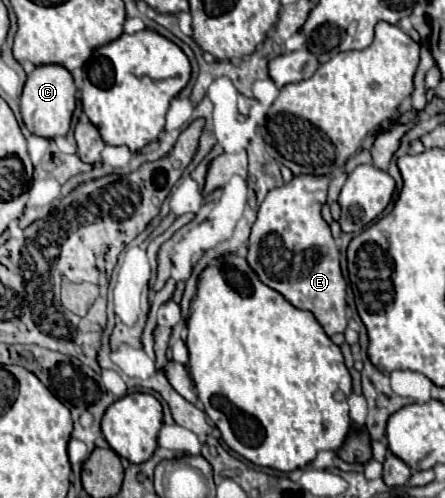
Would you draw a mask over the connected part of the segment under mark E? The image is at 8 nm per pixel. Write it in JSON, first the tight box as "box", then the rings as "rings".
{"box":[247,176,347,336],"rings":[[[295,176],[289,184],[271,190],[251,228],[247,262],[265,286],[277,290],[295,308],[313,312],[325,334],[333,336],[347,328],[347,284],[339,266],[339,250],[329,224],[321,216],[321,206],[327,200],[327,186],[329,178],[325,176]]]}

